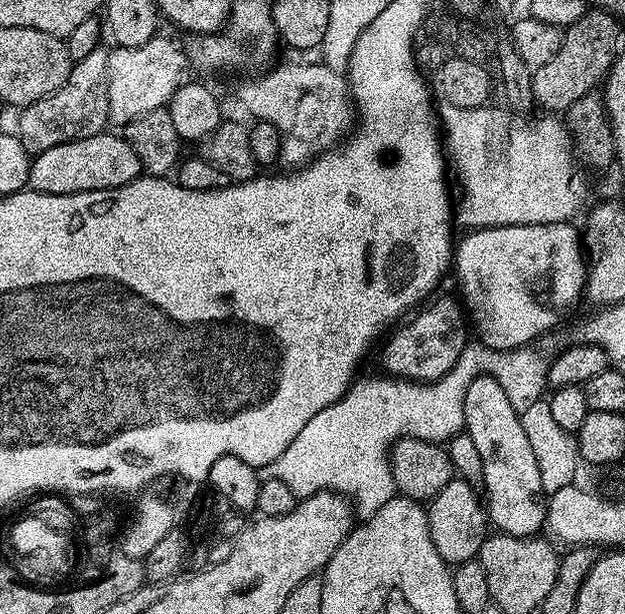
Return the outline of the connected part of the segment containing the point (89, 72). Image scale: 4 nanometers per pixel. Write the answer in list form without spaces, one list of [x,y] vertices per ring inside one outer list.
[[[97,48],[90,56],[82,56],[82,60],[74,63],[70,76],[62,88],[55,90],[50,96],[38,100],[34,104],[23,107],[20,114],[20,130],[18,137],[35,156],[46,152],[46,148],[54,148],[58,144],[66,144],[74,140],[82,140],[86,136],[105,133],[109,125],[108,116],[108,55],[109,51]]]

